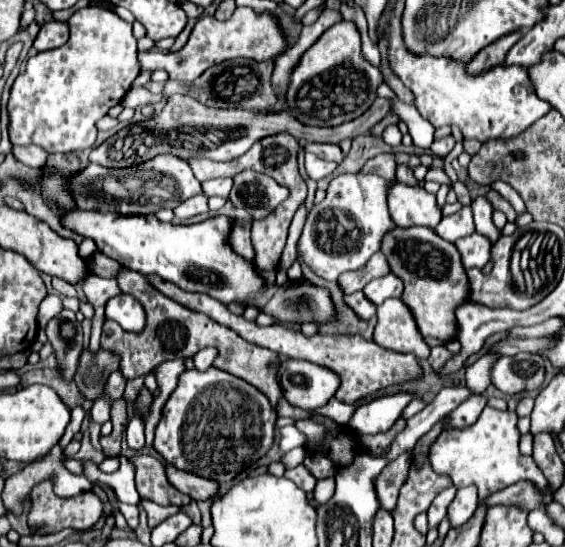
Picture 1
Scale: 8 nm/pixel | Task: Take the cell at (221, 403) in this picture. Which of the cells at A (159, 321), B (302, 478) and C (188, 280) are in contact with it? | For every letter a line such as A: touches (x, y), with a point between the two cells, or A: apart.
A: touches (248, 382)
B: apart
C: apart

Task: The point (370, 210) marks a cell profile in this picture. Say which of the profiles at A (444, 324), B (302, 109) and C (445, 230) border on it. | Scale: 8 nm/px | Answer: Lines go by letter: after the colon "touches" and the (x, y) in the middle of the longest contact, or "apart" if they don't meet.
A: touches (383, 236)
B: apart
C: apart

